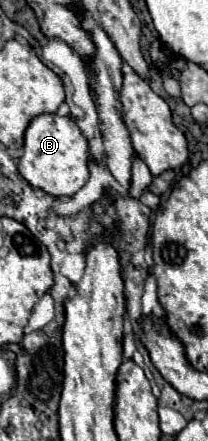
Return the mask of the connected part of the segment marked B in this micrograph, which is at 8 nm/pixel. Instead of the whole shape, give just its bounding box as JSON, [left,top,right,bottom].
[19,114,89,196]

